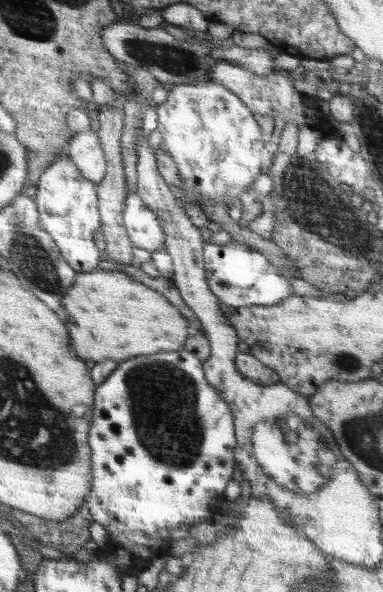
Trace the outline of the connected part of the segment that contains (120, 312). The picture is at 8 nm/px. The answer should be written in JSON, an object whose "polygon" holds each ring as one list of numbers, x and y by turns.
{"polygon":[[98,268,79,273,75,283,65,293,63,305,65,311,60,314,61,318,70,327,70,333,74,333,74,353,82,359,92,359,96,363,104,359,124,362,136,356,180,350,189,341,186,319,160,293,132,281,124,275,124,271]]}

